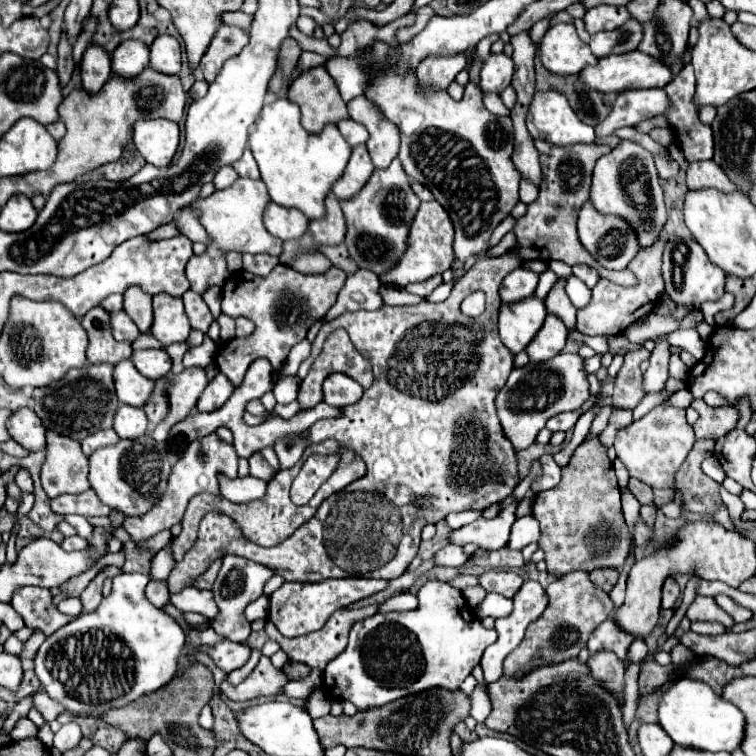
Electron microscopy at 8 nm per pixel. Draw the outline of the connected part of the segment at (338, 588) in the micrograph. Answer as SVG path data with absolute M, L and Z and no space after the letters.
M358 577L326 579L326 581L318 581L318 583L284 581L282 587L270 595L270 621L286 637L306 635L310 631L320 629L322 623L326 623L328 615L332 615L336 609L348 607L350 603L354 603L358 599L374 595L374 593L386 589L386 585L388 585L388 581L382 581L382 579L358 579Z

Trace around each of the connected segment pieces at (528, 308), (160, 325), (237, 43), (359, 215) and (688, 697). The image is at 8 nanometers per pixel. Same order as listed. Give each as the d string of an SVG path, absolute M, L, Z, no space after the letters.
M528 297L516 303L500 305L500 339L502 343L518 355L534 339L546 319L546 305L538 297Z
M166 293L154 295L154 323L150 333L164 345L182 343L188 339L190 321L180 297L172 297Z
M222 25L216 31L206 55L200 61L202 77L208 83L212 83L216 79L218 71L222 69L224 61L238 55L242 51L242 47L246 47L248 39L250 37L248 37L248 33L244 29L236 29L234 25Z
M394 159L388 169L376 169L358 195L340 201L342 213L346 217L346 247L358 267L380 275L398 263L406 249L408 229L418 205L420 201L412 193L408 175L404 173L398 159Z
M682 677L670 685L662 695L658 707L658 723L670 735L676 745L692 747L700 751L734 751L744 739L744 715L740 709L720 695L716 695L706 683L700 683L690 677Z

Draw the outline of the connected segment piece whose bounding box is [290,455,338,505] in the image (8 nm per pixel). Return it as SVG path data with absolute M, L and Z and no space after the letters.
M311 455L303 464L298 477L292 483L290 497L296 505L306 505L316 489L330 477L336 469L338 457L336 455Z

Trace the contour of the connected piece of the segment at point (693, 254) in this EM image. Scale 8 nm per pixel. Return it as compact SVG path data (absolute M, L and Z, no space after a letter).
M674 239L666 243L662 277L666 283L666 293L674 303L696 305L696 307L704 301L720 299L724 293L724 281L726 281L726 273L714 263L710 263L708 255L694 239Z

